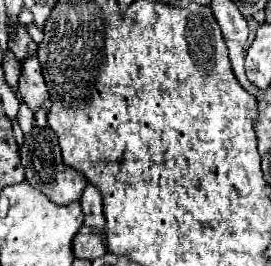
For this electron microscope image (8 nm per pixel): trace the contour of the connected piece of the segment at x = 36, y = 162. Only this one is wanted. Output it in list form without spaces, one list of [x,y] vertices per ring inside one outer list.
[[[35,127],[33,133],[29,137],[25,137],[23,147],[21,147],[21,165],[25,167],[25,179],[35,189],[45,193],[53,203],[67,205],[69,201],[79,201],[81,199],[81,193],[83,193],[87,181],[81,173],[63,165],[59,143],[57,143],[57,137],[51,129],[37,129]]]

